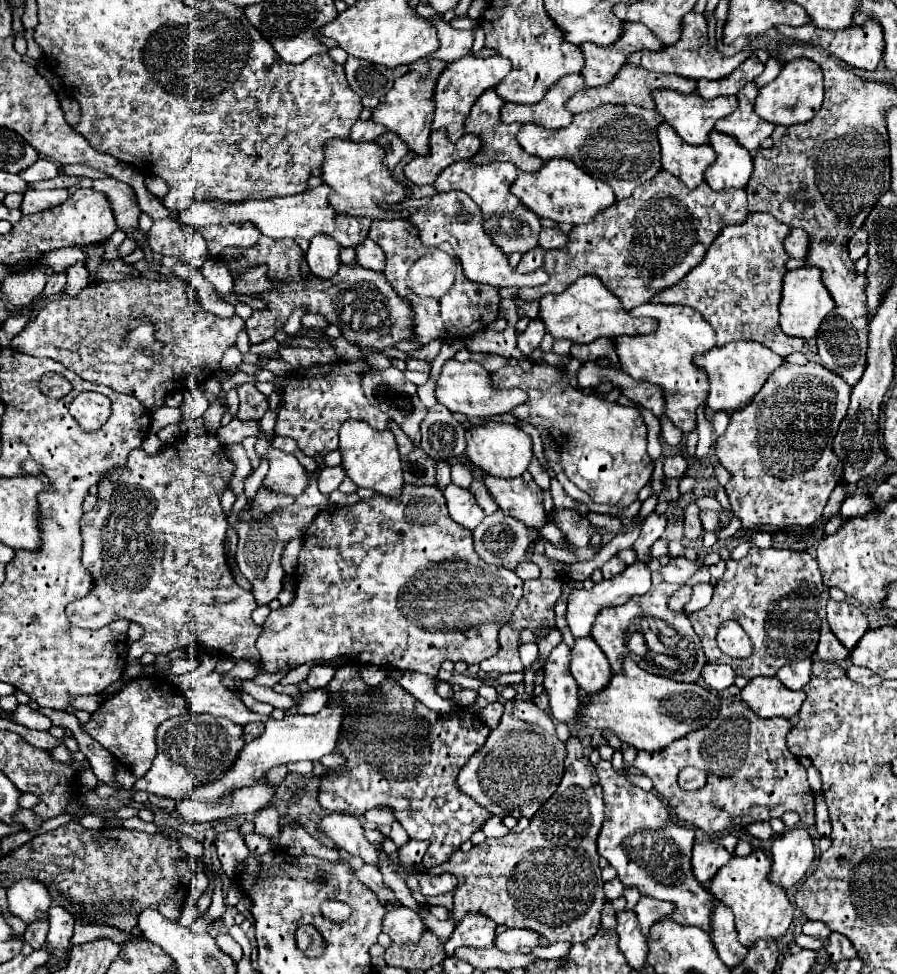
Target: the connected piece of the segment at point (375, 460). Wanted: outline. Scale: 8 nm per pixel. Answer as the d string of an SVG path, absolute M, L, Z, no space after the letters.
M349 419L339 429L339 451L341 451L341 467L345 469L345 475L357 487L373 489L375 493L387 497L399 497L405 481L401 471L401 457L391 431L375 431L369 423Z

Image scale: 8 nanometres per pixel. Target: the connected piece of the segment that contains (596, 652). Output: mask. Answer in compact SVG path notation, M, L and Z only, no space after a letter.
M593 637L575 639L571 655L571 673L585 693L597 693L609 683L611 665L601 649L597 649Z

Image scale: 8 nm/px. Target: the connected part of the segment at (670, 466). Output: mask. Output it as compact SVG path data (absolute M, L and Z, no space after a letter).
M683 455L667 457L665 463L663 463L663 471L665 471L665 477L681 479L685 475L685 471L687 471L687 459Z

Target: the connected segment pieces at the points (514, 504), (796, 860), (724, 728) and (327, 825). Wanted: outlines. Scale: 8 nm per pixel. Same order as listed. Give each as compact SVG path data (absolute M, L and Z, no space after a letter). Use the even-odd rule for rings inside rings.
M485 477L485 485L489 493L499 503L503 513L509 513L517 521L523 521L525 527L539 531L547 523L547 515L543 509L543 491L535 481L523 481L523 477L499 479Z
M803 827L783 831L775 837L769 855L773 865L767 879L787 891L807 875L815 857L813 839Z
M721 697L721 713L717 713L717 721L709 721L709 727L697 729L677 741L673 745L667 745L665 749L657 753L645 753L639 751L633 765L641 769L651 781L657 793L661 793L667 801L671 811L675 813L677 819L687 821L689 825L701 829L709 837L719 837L731 829L731 817L739 815L743 823L755 823L755 821L771 821L773 817L781 817L785 811L795 811L801 817L801 823L811 827L815 821L815 799L813 791L807 783L807 771L805 767L797 761L797 757L787 749L785 737L791 731L791 721L785 717L771 717L763 719L757 717L743 701L733 699L733 697ZM685 765L699 767L707 773L707 785L699 791L683 791L677 785L677 775L679 769Z
M331 813L323 817L321 831L337 847L345 849L351 855L361 857L365 863L371 863L371 865L379 863L379 849L365 839L359 819L343 813Z

